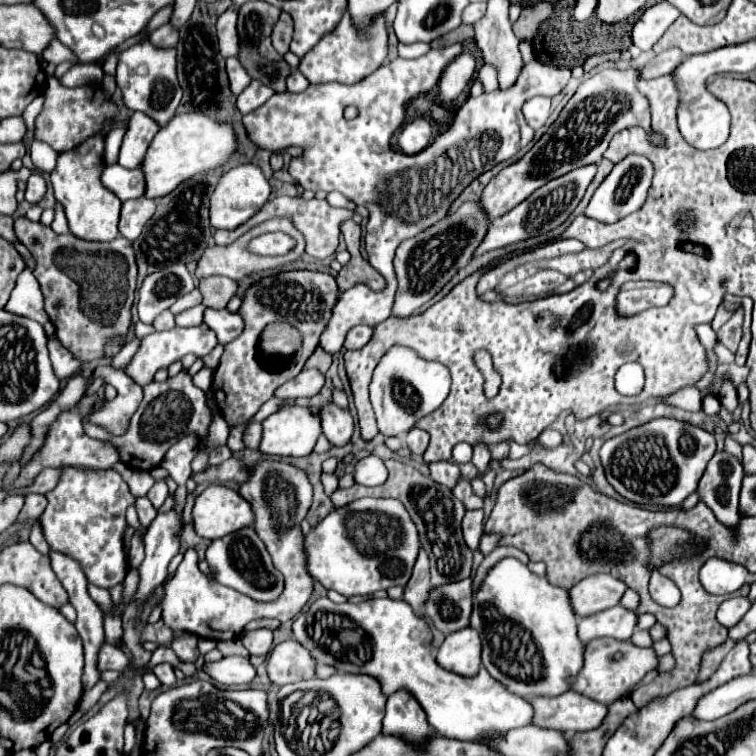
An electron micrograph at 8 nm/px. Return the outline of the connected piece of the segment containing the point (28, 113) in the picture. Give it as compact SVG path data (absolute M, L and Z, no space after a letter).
M38 96L38 98L34 98L34 100L32 100L32 104L24 110L22 118L24 118L26 126L28 126L28 132L32 132L32 130L34 130L34 120L36 120L36 116L40 114L42 104L44 104L44 96Z

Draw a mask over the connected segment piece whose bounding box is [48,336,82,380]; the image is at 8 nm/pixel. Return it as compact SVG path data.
M52 336L52 338L48 340L48 350L50 350L50 360L52 360L52 364L54 364L54 372L56 372L56 376L58 376L60 380L68 380L68 378L72 378L74 374L82 372L82 362L80 362L74 354L70 354L70 350L66 350L66 348L58 342L56 336Z

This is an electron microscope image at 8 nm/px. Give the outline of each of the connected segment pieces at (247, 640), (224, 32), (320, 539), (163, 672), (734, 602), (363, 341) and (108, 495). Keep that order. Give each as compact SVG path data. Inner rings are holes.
M254 630L240 634L242 644L252 656L266 656L272 648L272 632L270 630Z
M228 8L220 18L218 18L218 44L220 44L220 54L224 58L236 56L238 54L238 34L236 34L236 16L238 12L234 8Z
M362 498L344 508L336 508L330 512L316 528L306 536L306 554L308 554L308 570L312 578L316 578L326 590L336 590L342 596L368 596L376 590L388 590L392 586L404 586L410 580L412 566L418 556L418 532L414 522L410 520L406 508L398 500L376 500Z
M158 664L158 666L154 666L154 670L152 670L154 674L156 674L156 678L162 682L162 686L166 686L166 688L170 688L170 686L174 686L176 684L176 676L174 676L174 668L170 666L170 664Z
M738 596L725 600L717 610L716 619L726 628L732 628L744 618L744 614L750 610L750 606L752 604L750 604L748 596Z
M354 326L348 336L346 336L346 342L344 342L344 348L346 350L360 350L362 346L366 346L372 338L374 330L368 328L368 326Z
M60 468L60 482L54 490L46 494L48 506L44 514L38 518L42 526L42 534L52 550L58 550L62 554L70 554L82 564L82 570L88 578L88 582L100 586L100 588L112 588L122 584L126 572L128 572L128 552L124 544L126 536L126 508L136 502L132 496L128 484L116 470L80 470L80 468Z

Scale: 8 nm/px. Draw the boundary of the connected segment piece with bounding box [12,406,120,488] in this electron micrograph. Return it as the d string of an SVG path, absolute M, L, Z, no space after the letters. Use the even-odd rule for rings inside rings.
M74 406L72 410L64 412L58 416L56 422L52 422L48 438L44 448L36 454L36 458L20 470L20 476L16 480L16 484L12 488L24 488L28 486L44 468L60 468L60 466L86 466L86 468L112 468L116 462L120 462L118 458L118 448L110 446L106 442L100 442L96 438L90 438L84 428L82 428L82 418L78 416L78 408Z

